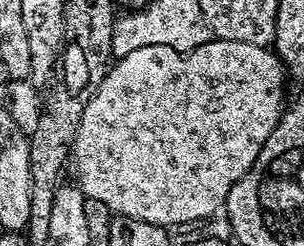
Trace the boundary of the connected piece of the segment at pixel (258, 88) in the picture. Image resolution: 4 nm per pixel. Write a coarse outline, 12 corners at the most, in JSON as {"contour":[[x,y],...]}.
{"contour":[[270,46],[136,48],[72,149],[77,187],[212,217],[284,109]]}

